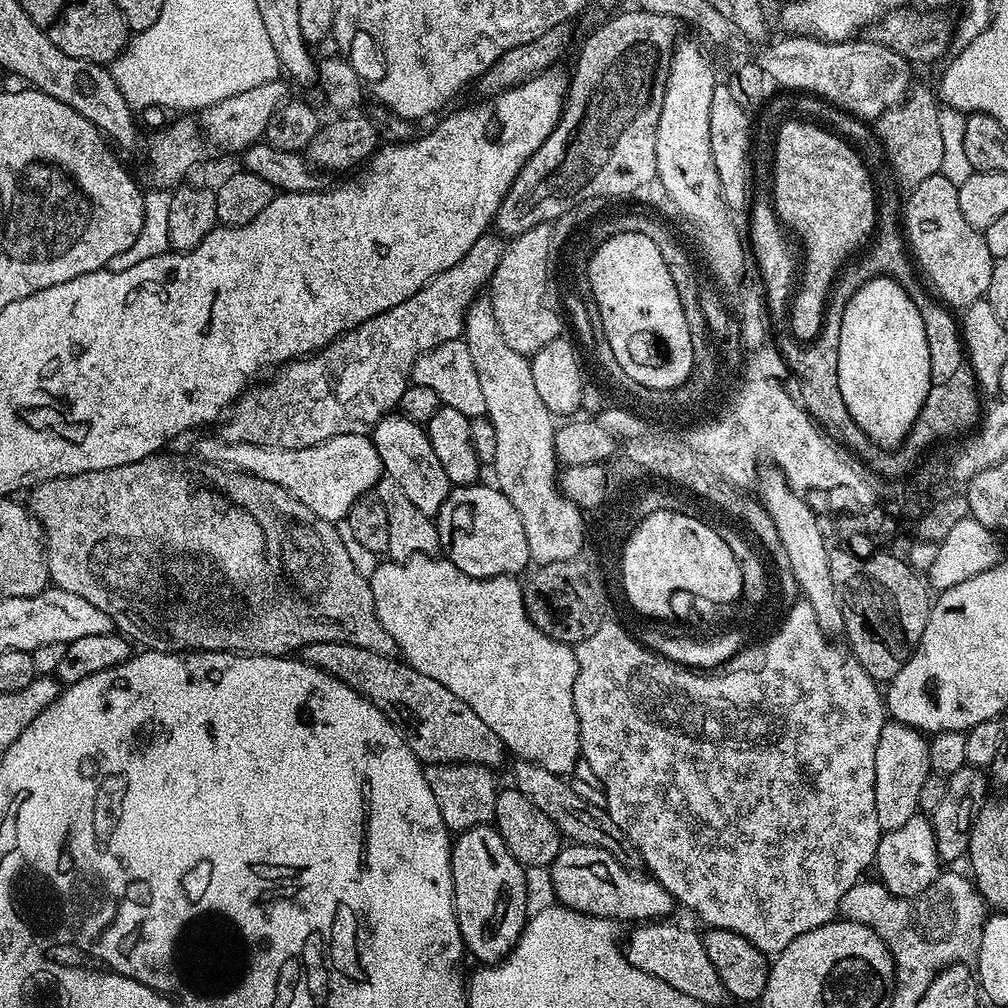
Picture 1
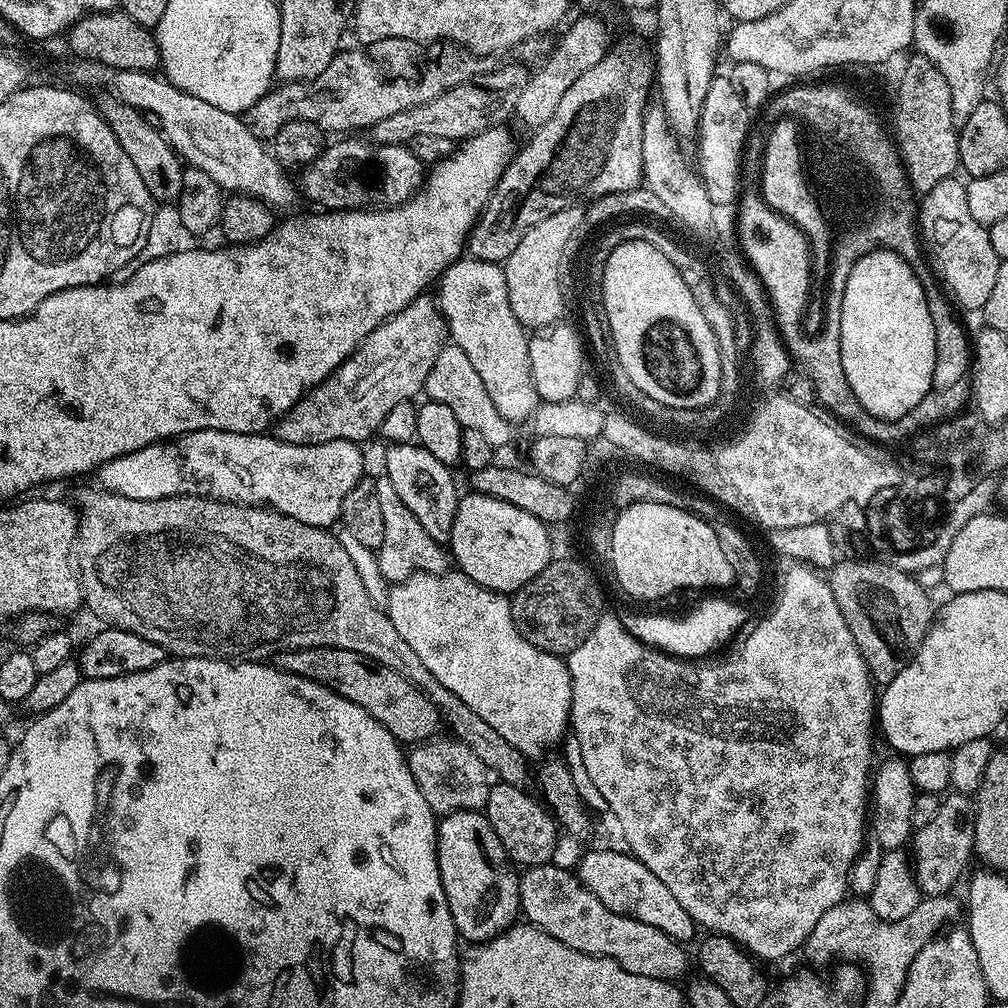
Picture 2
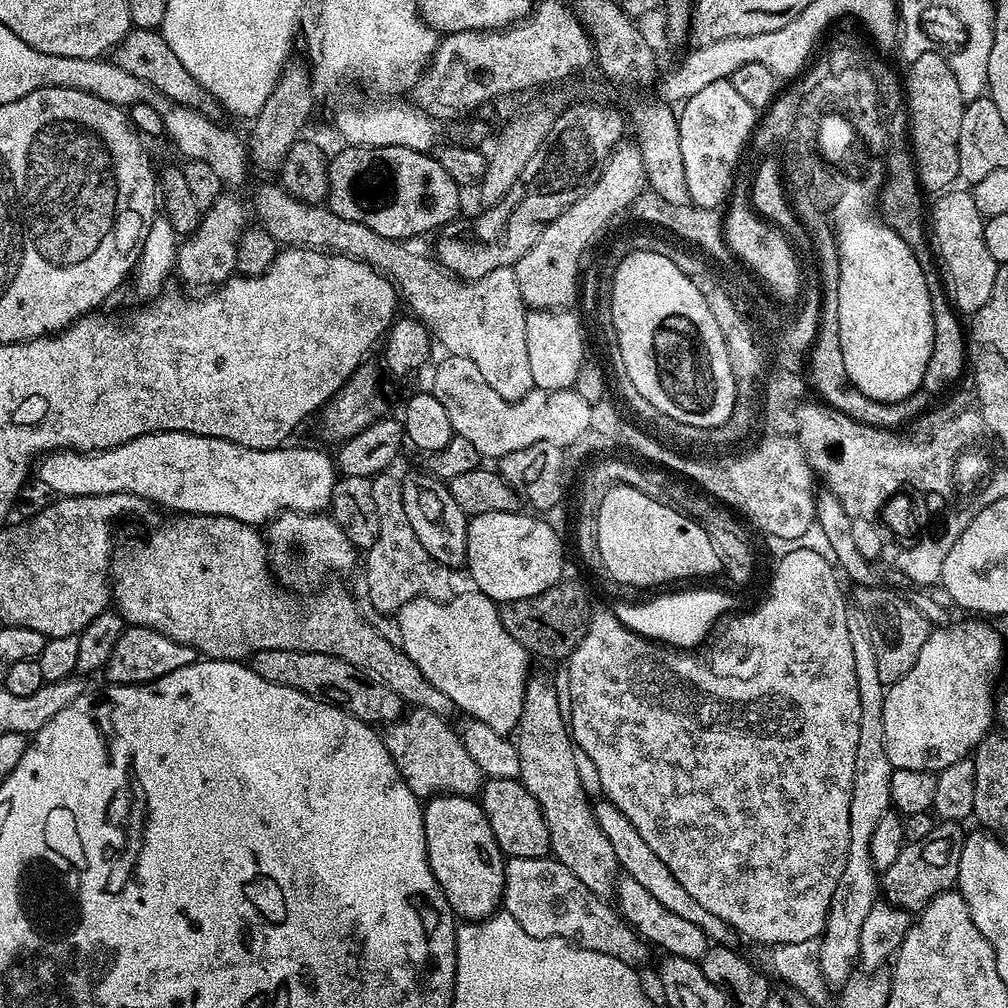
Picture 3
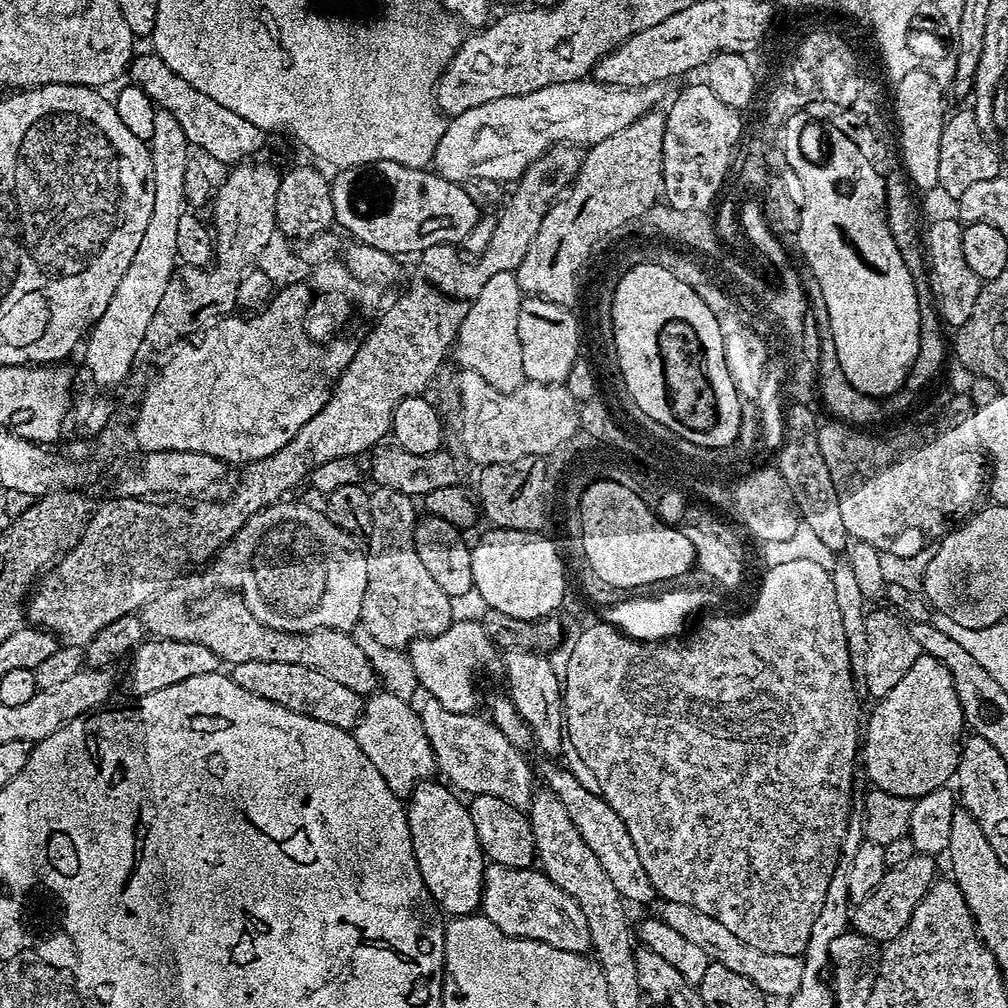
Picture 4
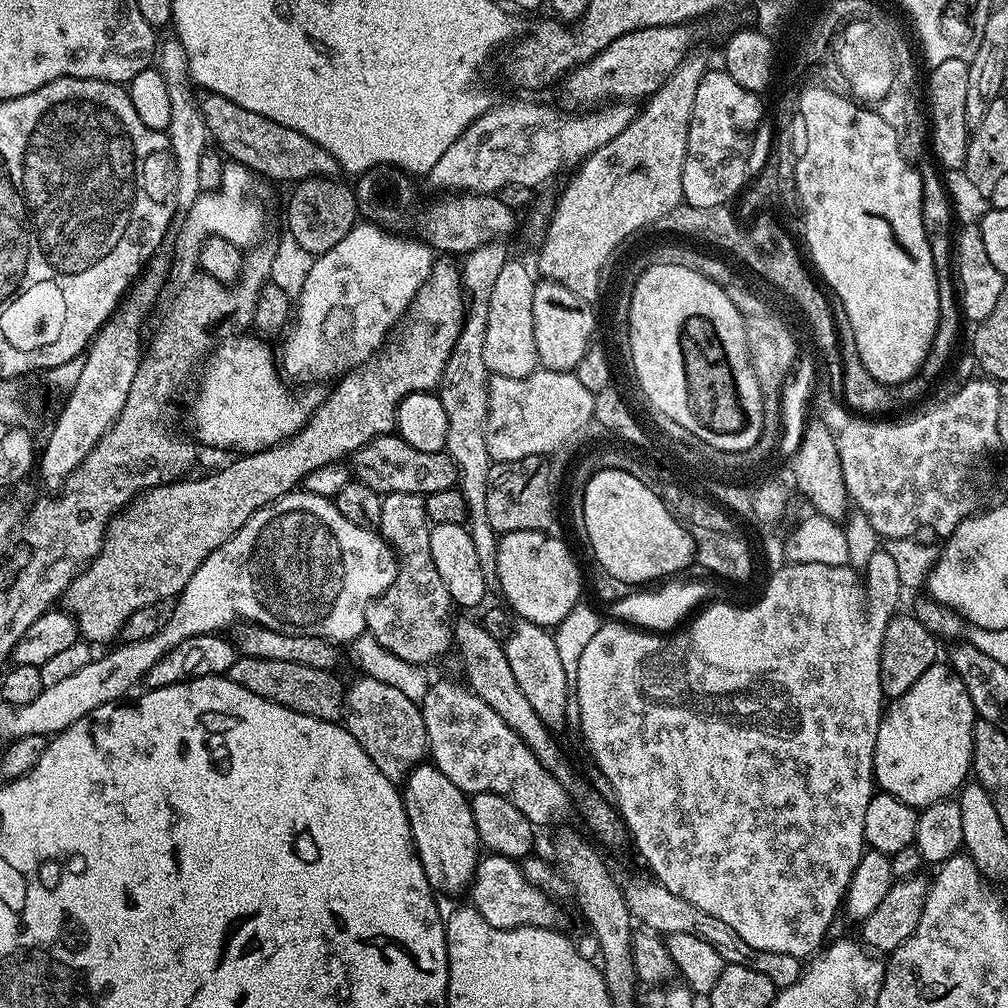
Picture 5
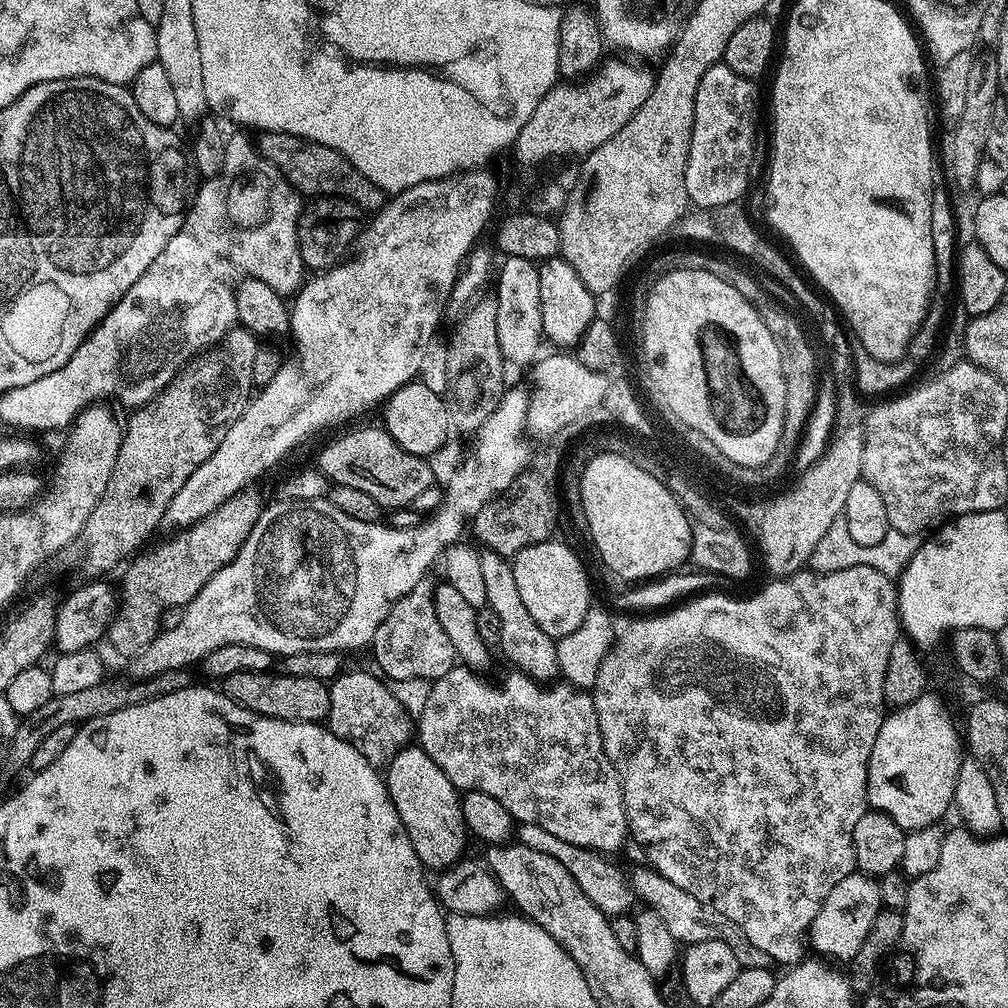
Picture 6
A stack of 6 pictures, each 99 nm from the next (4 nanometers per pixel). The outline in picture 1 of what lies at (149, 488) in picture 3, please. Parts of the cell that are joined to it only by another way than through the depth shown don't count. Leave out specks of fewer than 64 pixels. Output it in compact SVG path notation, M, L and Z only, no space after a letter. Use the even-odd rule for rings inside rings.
M342 434L318 442L318 446L306 446L302 450L282 450L253 444L229 444L223 438L204 440L200 444L199 459L246 472L266 482L274 482L285 488L302 506L323 520L339 522L348 515L350 506L363 492L371 492L382 478L384 467L378 458L378 450L368 436Z

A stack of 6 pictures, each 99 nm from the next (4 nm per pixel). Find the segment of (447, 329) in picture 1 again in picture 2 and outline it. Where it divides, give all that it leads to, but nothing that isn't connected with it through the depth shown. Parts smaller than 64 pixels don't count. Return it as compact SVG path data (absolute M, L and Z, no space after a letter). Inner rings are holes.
M425 294L418 297L417 300L411 300L404 309L396 316L389 316L379 324L369 336L353 350L352 355L348 359L342 361L341 364L330 375L324 379L316 387L311 388L309 392L305 392L304 397L300 399L295 406L275 421L276 429L274 435L276 439L282 441L283 444L321 444L322 442L334 442L335 440L354 440L357 442L365 442L371 436L375 437L380 431L382 422L386 418L386 414L390 414L390 410L394 410L394 406L398 406L398 402L406 402L407 400L415 401L416 395L421 395L424 392L424 383L430 374L430 366L434 366L434 362L438 358L438 354L446 346L446 325L444 322L444 315L440 313L440 306L436 303L431 295Z

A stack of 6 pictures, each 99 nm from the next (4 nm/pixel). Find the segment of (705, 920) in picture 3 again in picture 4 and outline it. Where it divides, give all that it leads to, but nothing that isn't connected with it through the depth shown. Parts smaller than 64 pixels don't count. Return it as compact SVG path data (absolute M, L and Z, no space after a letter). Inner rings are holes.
M556 768L552 772L551 787L556 797L564 803L566 810L570 810L570 818L574 818L579 832L591 845L605 863L611 874L612 881L618 888L621 896L629 903L650 903L656 896L656 888L642 864L639 845L629 832L624 820L618 816L618 810L606 802L599 791L587 788L568 768Z

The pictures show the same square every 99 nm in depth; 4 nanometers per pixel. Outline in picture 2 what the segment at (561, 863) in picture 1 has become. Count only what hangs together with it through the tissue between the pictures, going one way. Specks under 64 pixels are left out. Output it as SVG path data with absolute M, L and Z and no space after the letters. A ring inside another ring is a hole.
M600 848L597 852L588 852L580 860L578 879L602 906L606 906L614 914L622 914L634 918L638 922L646 922L646 926L654 926L662 930L670 938L681 942L697 939L698 925L686 914L678 898L670 894L670 890L655 874L650 874L641 860L627 851L611 852L608 848Z

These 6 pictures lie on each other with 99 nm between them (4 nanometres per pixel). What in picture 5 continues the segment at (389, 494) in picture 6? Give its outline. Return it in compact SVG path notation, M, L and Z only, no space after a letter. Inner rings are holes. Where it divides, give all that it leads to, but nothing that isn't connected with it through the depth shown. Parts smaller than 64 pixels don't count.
M399 434L375 436L369 444L352 453L350 472L355 479L370 486L370 490L381 494L397 492L427 497L436 491L456 488L458 484L456 463L452 461L447 451L414 450L414 446L406 443Z

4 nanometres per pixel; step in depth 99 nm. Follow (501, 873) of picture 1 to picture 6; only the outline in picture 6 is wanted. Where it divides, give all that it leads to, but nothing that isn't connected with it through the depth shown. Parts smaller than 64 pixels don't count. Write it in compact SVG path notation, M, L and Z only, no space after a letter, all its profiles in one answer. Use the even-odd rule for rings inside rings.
M419 746L403 748L394 759L386 765L386 783L388 793L394 802L394 810L402 818L402 826L406 826L406 834L410 838L410 846L414 846L414 854L418 854L425 869L443 870L459 864L465 855L464 847L470 841L468 827L464 825L464 815L460 805L461 793L452 785L450 778L442 771Z

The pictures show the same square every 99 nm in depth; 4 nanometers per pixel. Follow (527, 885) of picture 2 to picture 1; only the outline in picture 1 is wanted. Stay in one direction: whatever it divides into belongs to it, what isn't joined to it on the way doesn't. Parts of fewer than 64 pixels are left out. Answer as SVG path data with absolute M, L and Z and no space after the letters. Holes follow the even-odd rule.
M644 922L633 927L636 929L629 934L628 945L625 943L622 948L624 957L638 970L666 982L666 986L674 986L674 990L682 990L682 994L705 1006L722 1003L726 1000L722 978L718 978L718 970L714 970L714 962L706 954L701 933L668 923L672 922Z

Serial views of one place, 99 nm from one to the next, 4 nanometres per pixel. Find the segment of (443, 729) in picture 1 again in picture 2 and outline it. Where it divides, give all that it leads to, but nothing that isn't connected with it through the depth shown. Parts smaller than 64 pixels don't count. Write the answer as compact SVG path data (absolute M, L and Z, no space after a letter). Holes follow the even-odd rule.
M310 648L290 649L288 652L277 652L274 657L275 667L290 674L298 674L302 678L310 678L354 702L354 706L362 706L366 714L370 714L401 745L415 746L421 742L427 742L437 735L442 719L440 712L435 708L431 698L416 688L406 678L402 678L394 670L377 664L374 660L368 660L362 654L354 650L342 650L341 648Z

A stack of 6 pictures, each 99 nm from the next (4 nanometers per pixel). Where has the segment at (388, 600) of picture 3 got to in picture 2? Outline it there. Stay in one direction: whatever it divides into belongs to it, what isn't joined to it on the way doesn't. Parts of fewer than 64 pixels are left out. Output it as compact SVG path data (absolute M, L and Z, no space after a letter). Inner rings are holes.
M383 474L377 476L374 483L378 503L382 506L383 519L382 546L375 549L374 552L377 570L388 579L389 585L400 584L416 572L444 575L450 568L449 553L441 544L434 542L434 538L430 538L430 534L426 534L426 530L418 522L418 518L414 518L414 514L410 514L406 502L402 502L402 498L398 498L398 493L394 490L394 482L390 482L390 478Z

